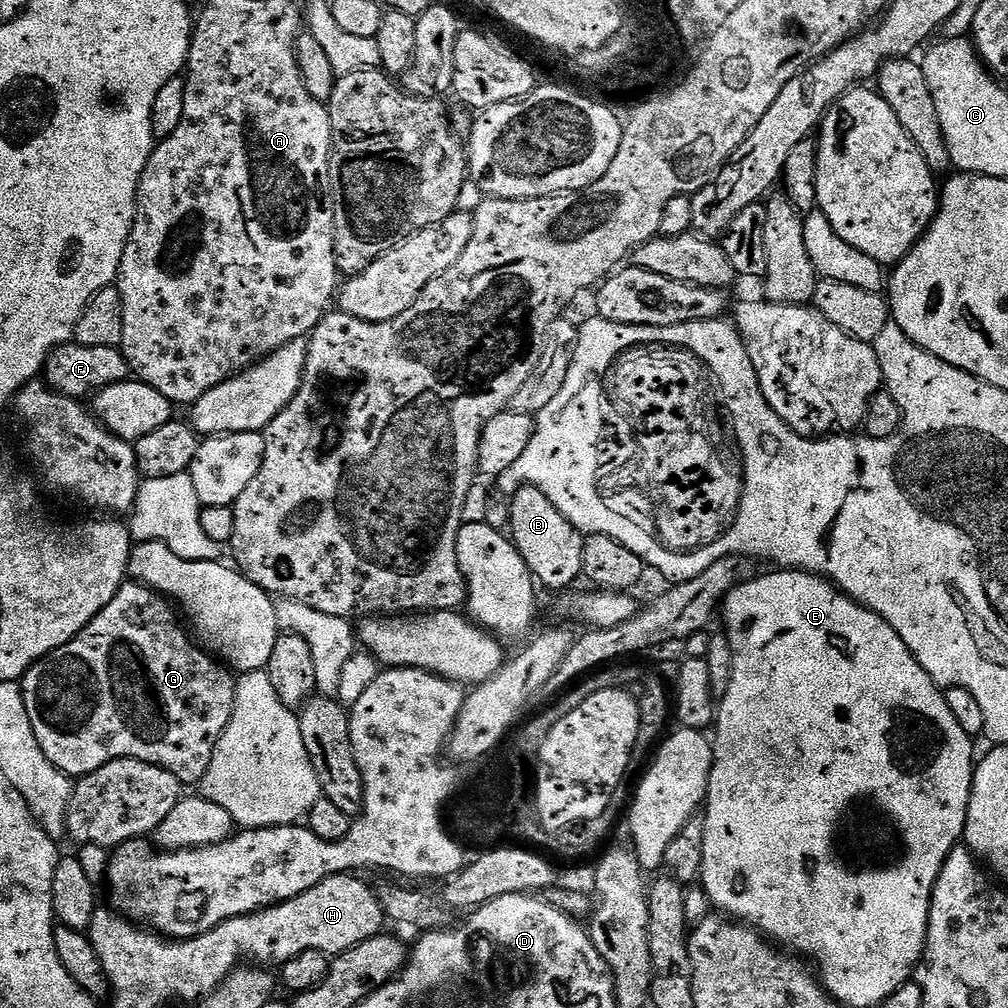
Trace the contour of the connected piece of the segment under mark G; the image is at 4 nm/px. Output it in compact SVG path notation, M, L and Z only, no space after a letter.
M126 582L73 640L43 656L22 677L34 738L38 738L42 754L58 770L79 778L115 760L141 760L170 770L181 785L199 785L230 722L230 714L234 714L237 677L209 655L183 623L176 621L171 607L153 588Z

